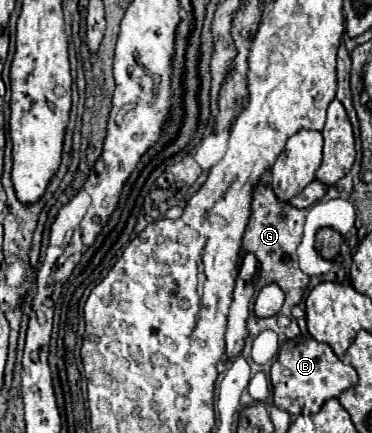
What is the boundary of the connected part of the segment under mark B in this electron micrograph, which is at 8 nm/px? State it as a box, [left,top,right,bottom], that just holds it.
[270,337,356,415]

